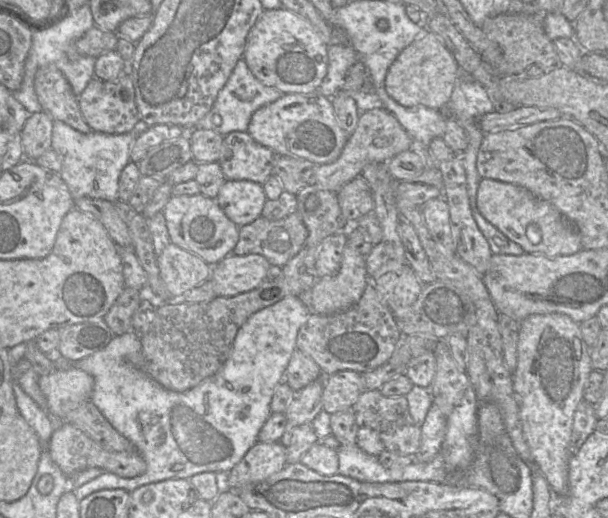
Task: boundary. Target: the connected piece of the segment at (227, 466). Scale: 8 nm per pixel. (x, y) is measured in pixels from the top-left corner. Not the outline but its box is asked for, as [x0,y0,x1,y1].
[17,296,314,501]

